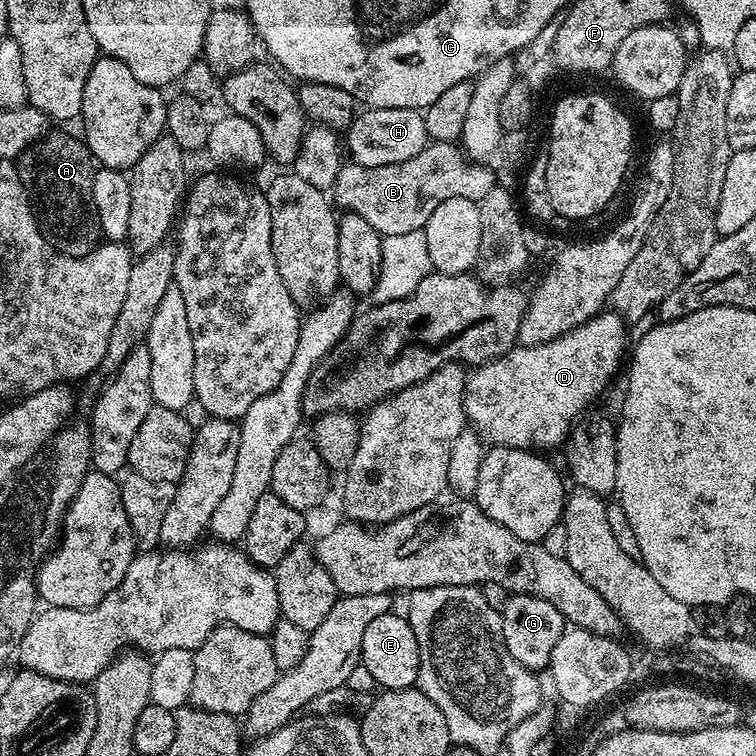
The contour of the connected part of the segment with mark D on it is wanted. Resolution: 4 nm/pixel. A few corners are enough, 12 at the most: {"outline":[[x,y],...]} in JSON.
{"outline":[[601,310],[464,385],[488,446],[563,445],[629,344]]}

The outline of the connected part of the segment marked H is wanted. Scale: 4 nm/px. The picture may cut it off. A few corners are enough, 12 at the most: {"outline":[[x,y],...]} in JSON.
{"outline":[[368,108],[347,130],[364,168],[406,162],[430,143],[419,108]]}

